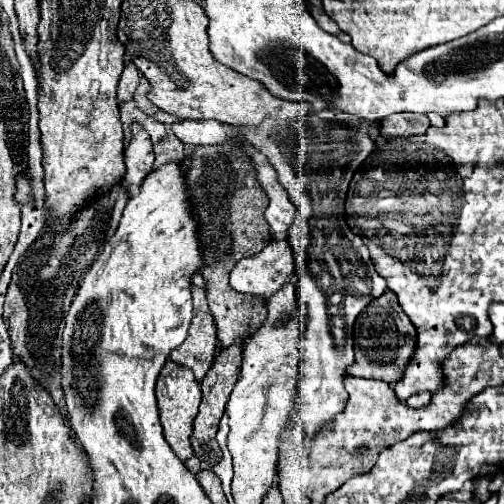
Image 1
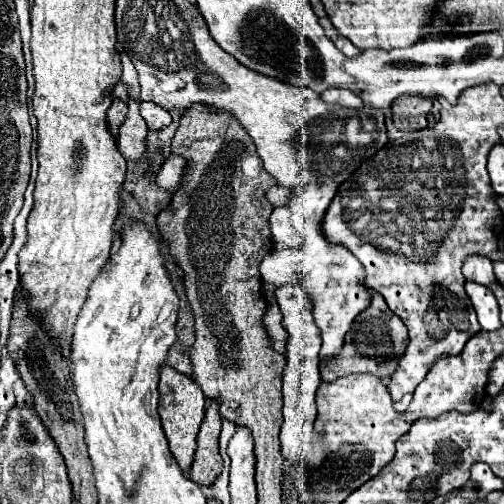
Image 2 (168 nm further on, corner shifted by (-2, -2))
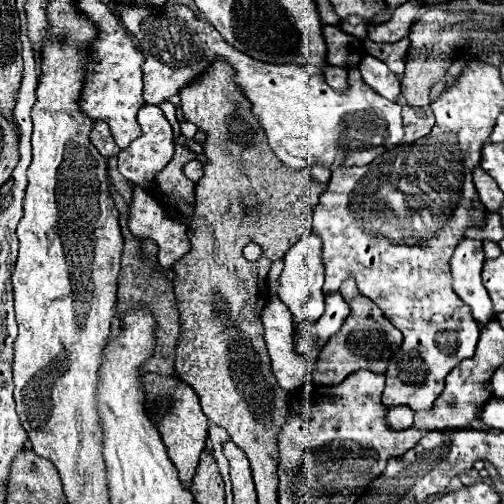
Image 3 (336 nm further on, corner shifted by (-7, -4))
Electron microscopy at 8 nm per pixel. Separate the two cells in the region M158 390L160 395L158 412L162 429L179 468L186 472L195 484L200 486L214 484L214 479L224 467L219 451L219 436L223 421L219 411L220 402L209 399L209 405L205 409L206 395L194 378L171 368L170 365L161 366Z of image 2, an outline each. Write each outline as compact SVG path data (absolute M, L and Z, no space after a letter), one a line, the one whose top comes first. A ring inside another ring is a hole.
M170 365L161 366L158 390L160 395L158 412L171 454L175 457L179 468L188 473L198 446L199 428L205 416L206 395L201 391L194 378L171 368Z
M209 399L205 416L197 435L197 450L194 453L188 477L195 484L212 485L223 470L224 462L219 451L219 436L223 416L219 411L220 402Z

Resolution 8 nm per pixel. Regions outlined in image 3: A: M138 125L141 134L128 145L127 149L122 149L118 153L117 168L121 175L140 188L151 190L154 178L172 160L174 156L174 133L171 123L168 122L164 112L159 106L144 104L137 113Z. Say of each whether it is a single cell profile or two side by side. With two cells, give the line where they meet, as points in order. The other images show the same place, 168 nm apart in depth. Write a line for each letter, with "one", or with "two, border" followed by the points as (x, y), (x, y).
A: one

